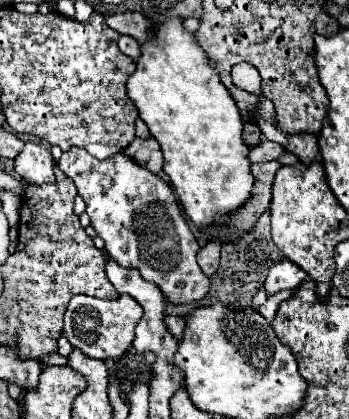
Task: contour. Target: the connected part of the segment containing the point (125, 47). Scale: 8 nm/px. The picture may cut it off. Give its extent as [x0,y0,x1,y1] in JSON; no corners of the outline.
[119,36,141,60]

